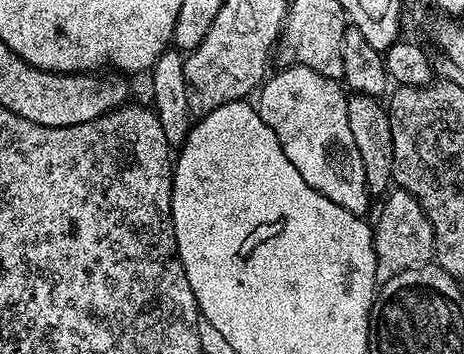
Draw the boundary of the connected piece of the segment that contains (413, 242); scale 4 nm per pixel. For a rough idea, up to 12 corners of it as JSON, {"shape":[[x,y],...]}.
{"shape":[[393,189],[374,221],[376,277],[431,263],[430,220]]}

